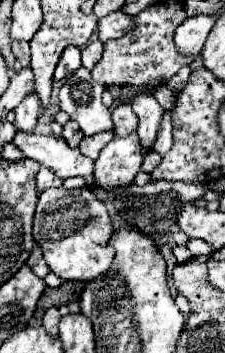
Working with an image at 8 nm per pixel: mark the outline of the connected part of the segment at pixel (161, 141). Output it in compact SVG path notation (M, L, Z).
M169 112L163 114L163 120L161 120L161 126L159 126L159 132L157 132L157 138L153 142L153 150L159 152L159 154L165 154L173 144L173 138L171 138L171 116Z

